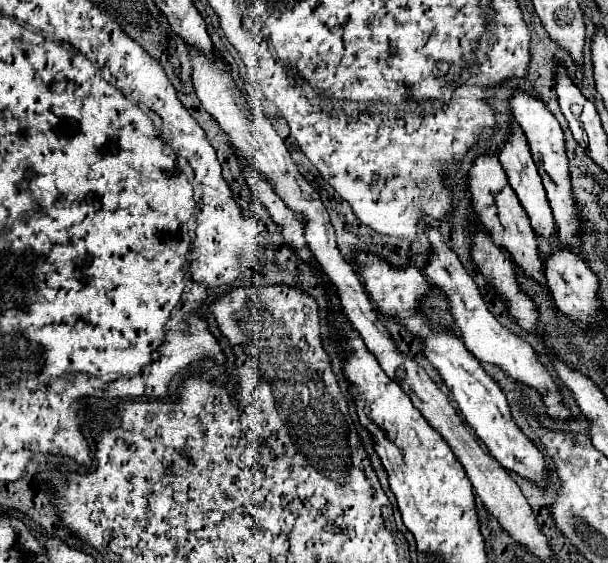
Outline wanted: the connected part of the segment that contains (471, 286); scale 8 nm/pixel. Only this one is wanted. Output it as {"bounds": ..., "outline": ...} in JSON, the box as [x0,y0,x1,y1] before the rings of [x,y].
{"bounds":[424,226,572,420],"outline":[[[426,226],[424,228],[424,234],[432,246],[432,252],[428,254],[426,258],[426,264],[424,264],[424,276],[426,280],[436,286],[438,290],[442,290],[442,294],[448,298],[448,304],[450,304],[450,314],[454,318],[454,322],[458,324],[460,332],[462,332],[462,340],[466,344],[466,348],[470,348],[470,352],[482,360],[482,362],[492,362],[496,366],[500,366],[506,374],[510,374],[512,378],[516,378],[518,382],[524,382],[528,386],[534,386],[538,388],[538,392],[544,394],[544,404],[546,404],[546,412],[552,416],[552,418],[560,418],[560,420],[568,420],[572,418],[570,410],[562,406],[562,398],[554,386],[554,380],[550,378],[550,374],[546,372],[546,368],[538,362],[536,358],[536,352],[534,348],[524,342],[522,338],[514,336],[510,330],[506,330],[494,316],[492,312],[486,308],[484,304],[484,298],[480,296],[472,276],[464,270],[464,266],[460,264],[458,256],[454,250],[450,250],[450,246],[442,240],[442,234],[440,230],[436,228],[430,228]]]}

